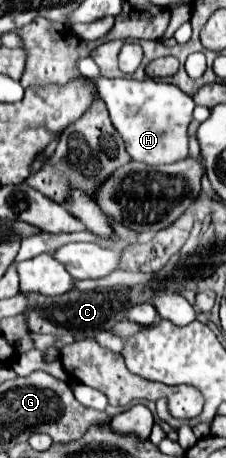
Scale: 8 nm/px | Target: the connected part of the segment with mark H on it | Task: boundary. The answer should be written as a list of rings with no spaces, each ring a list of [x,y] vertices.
[[[103,78],[103,80],[105,82],[101,82],[101,84],[97,80],[99,96],[107,104],[111,122],[117,128],[117,132],[121,134],[121,138],[125,142],[125,148],[127,148],[127,152],[133,160],[149,164],[149,166],[161,166],[161,164],[179,162],[179,160],[189,156],[187,128],[193,120],[193,108],[195,108],[195,102],[193,102],[191,96],[187,96],[185,92],[181,92],[177,86],[173,86],[169,82],[161,82],[161,80],[153,80],[153,78],[147,78],[147,80],[141,80],[141,82],[127,80],[127,78],[117,78],[115,82],[111,82],[113,88],[111,88],[111,84],[107,88],[107,78]]]

